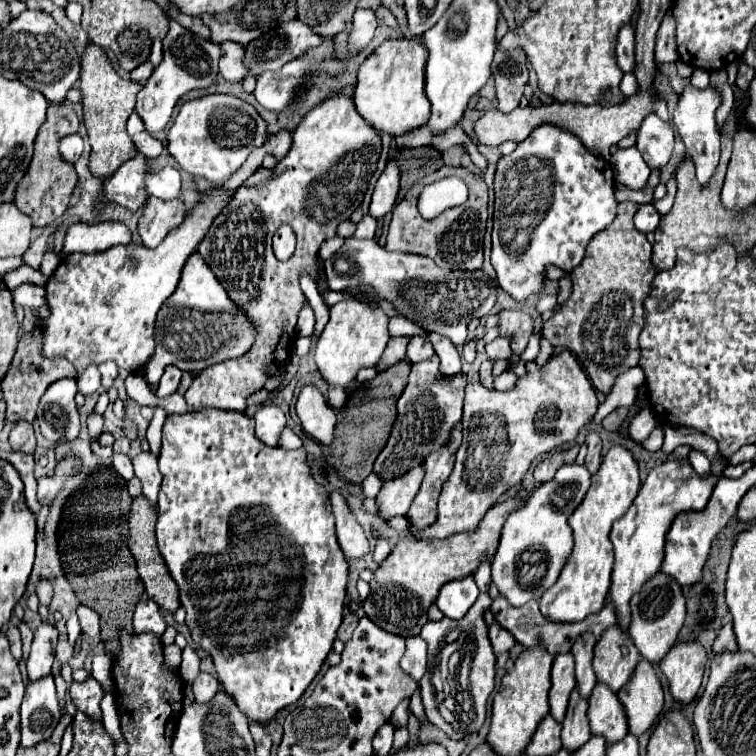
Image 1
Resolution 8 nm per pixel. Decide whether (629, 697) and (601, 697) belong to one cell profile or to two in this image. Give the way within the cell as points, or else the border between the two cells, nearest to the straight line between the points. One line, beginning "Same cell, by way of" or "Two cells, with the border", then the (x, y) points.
Two cells, with the border (617, 694), (617, 698), (620, 700), (621, 703), (621, 708), (624, 708), (625, 722), (627, 722), (629, 734)

